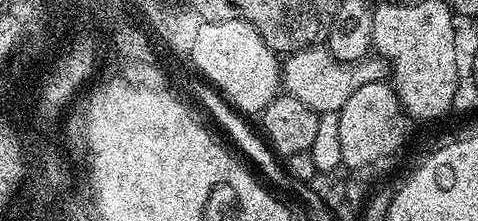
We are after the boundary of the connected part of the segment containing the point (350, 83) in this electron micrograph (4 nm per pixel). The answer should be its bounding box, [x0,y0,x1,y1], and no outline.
[282,46,389,113]

